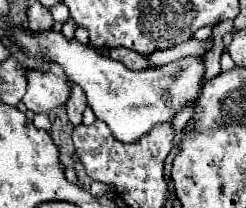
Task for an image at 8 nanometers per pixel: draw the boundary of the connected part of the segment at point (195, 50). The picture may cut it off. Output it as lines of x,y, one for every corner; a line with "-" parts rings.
211,37
204,41
191,38
187,42
169,48
169,50
163,50
163,52
157,52
157,54
149,54
149,58
153,60
153,64
163,66
163,64
169,64
169,62
186,56
200,56
211,49
212,46
213,40

